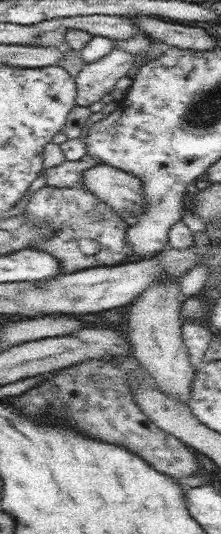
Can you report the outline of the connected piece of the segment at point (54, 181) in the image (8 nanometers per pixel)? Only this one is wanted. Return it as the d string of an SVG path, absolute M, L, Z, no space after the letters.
M90 154L84 155L78 161L65 160L59 166L43 169L46 184L50 187L68 187L80 186L82 184L82 173L94 165L100 164L100 160Z

